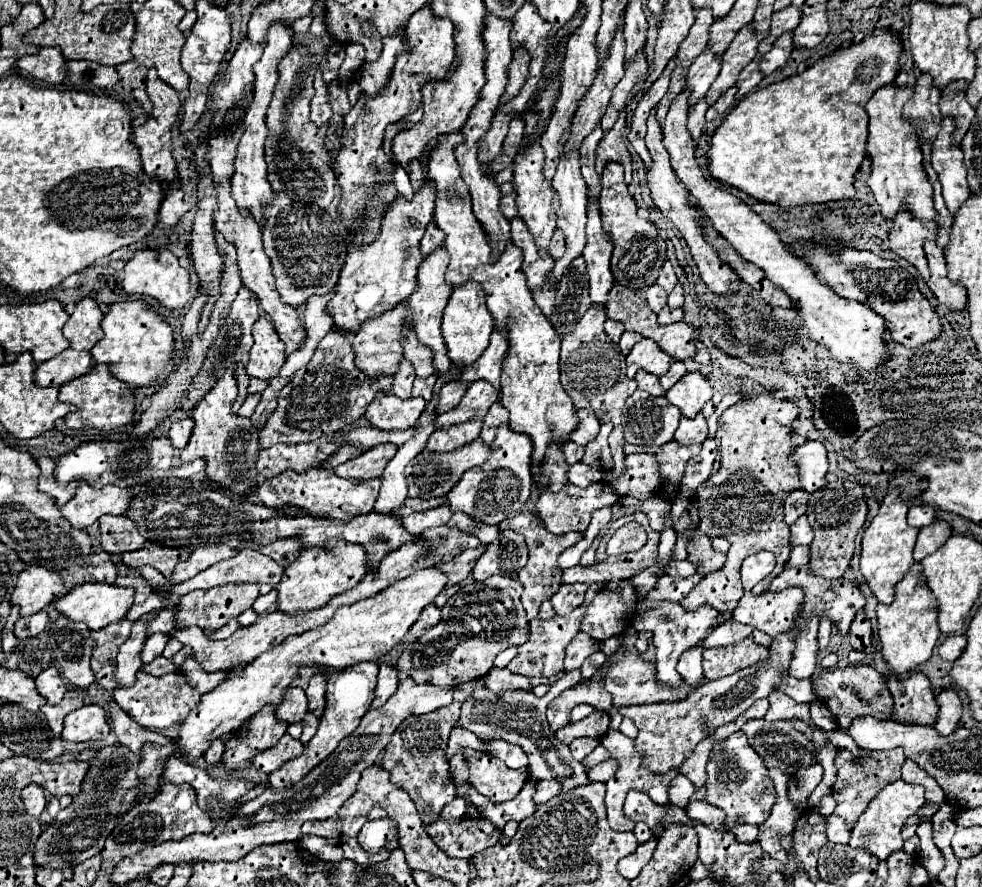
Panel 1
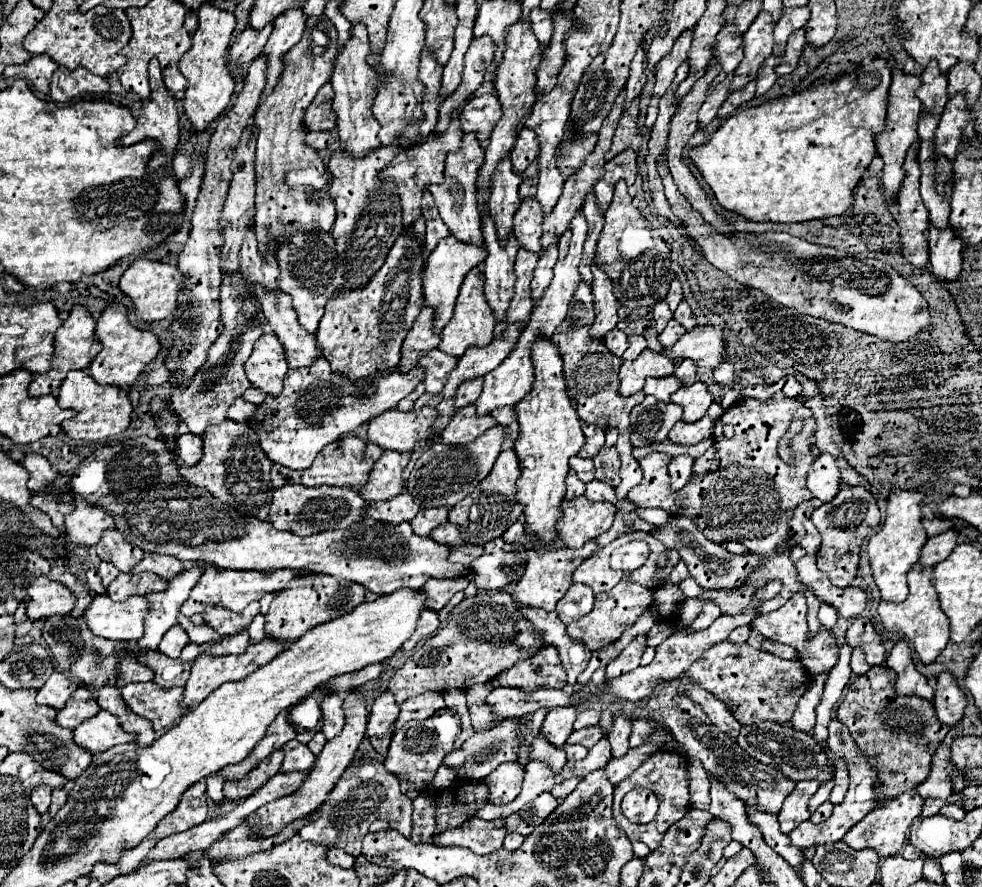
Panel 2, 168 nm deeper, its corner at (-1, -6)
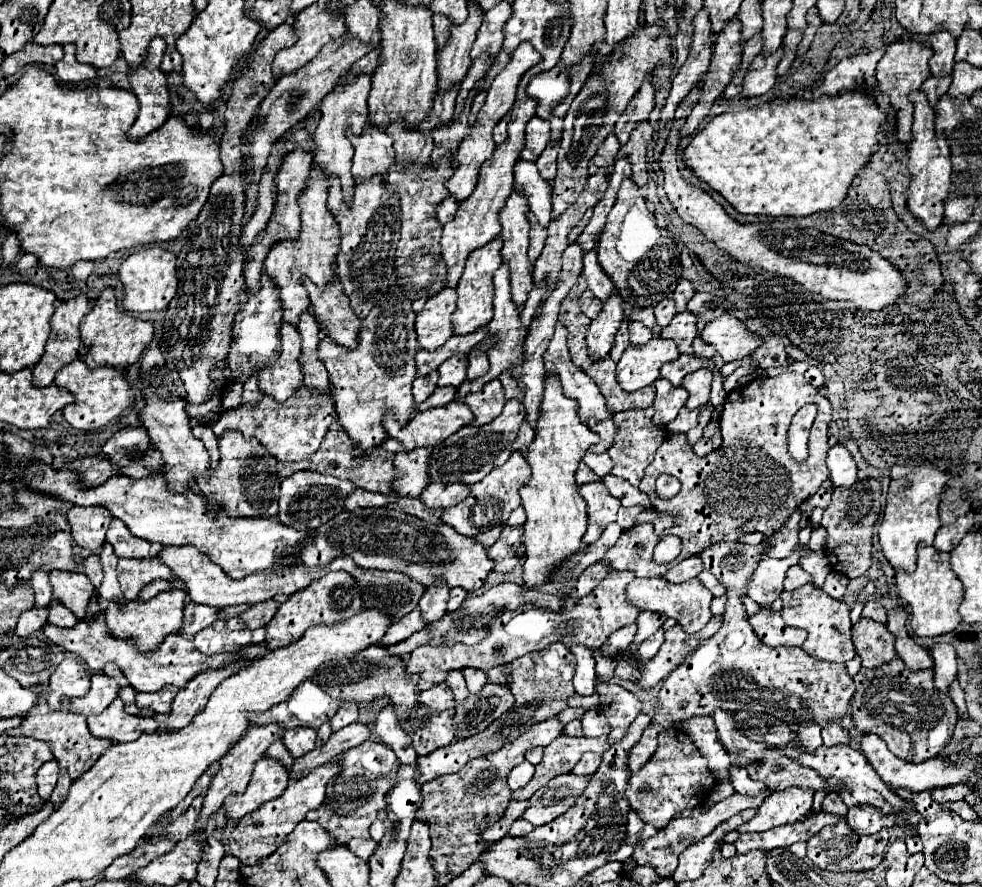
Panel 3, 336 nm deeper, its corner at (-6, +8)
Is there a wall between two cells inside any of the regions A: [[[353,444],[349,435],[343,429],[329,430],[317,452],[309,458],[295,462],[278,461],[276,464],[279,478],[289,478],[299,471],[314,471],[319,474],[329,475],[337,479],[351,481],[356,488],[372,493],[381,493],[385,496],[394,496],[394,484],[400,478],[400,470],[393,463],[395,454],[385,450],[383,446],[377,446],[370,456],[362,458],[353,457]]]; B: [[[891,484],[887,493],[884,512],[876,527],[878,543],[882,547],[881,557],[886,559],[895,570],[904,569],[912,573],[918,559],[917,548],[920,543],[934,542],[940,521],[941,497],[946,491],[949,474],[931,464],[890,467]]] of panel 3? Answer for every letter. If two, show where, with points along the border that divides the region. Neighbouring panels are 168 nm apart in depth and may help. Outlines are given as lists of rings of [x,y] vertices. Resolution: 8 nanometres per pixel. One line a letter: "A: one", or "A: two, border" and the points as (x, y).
A: one
B: one

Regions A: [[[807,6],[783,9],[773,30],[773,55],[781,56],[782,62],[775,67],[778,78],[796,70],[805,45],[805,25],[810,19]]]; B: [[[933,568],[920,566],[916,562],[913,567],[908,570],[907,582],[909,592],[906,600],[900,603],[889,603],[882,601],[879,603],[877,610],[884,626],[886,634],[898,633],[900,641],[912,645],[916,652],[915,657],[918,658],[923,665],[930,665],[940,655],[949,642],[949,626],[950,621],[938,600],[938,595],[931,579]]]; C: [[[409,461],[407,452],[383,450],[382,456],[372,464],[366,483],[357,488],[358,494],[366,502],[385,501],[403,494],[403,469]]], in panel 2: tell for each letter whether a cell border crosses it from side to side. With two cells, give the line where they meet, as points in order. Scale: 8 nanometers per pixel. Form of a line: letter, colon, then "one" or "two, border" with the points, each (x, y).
A: two, border (804, 28), (797, 28), (788, 36), (781, 56)
B: one
C: one

